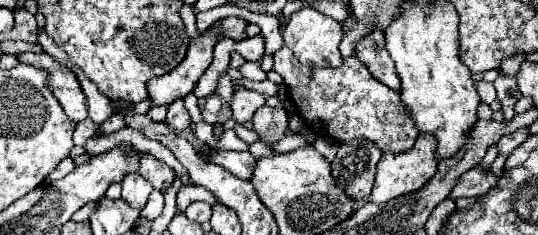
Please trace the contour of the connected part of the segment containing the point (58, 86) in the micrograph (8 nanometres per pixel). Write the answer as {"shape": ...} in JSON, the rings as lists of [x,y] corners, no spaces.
{"shape":[[[19,53],[19,61],[37,65],[37,67],[43,67],[49,71],[51,91],[59,99],[69,121],[79,123],[87,117],[85,95],[81,93],[81,83],[77,81],[77,75],[71,69],[53,61],[47,53]]]}

